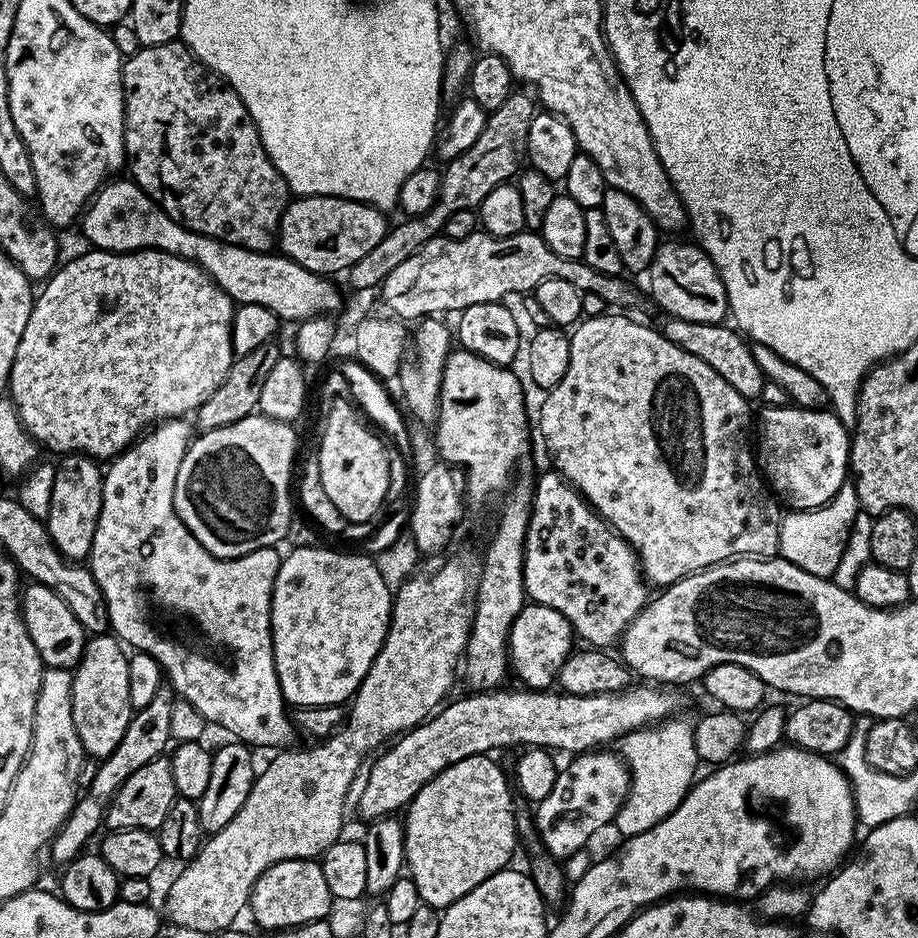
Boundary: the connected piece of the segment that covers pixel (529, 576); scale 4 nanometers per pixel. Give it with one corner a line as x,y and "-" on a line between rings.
555,470
542,473
540,480
538,476
534,484
531,505
532,516
528,520
528,537
524,540
524,591
527,599
533,604
550,606
554,610
558,610
558,614
562,614
571,622
573,633
575,633
579,639
581,636
581,638
588,643
585,645
591,646
596,650
611,649
611,644
614,643
623,632
625,635
625,633
631,629
636,616
642,611
645,604
647,604
650,599
650,588
646,583
646,577
640,567
640,562
635,550
596,513
595,508
584,499
584,495
582,495
573,484
569,484
568,481

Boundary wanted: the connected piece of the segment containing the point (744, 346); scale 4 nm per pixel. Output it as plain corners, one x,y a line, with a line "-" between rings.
673,318
665,321
662,325
663,334
667,340
674,342
674,346
686,350
686,354
694,354
694,358
702,358
710,370
722,374
722,378
726,378
726,382
730,382
730,386
734,386
734,390
738,390
745,400
752,402
759,397
766,383
764,375
762,370
758,370
758,362
754,362
752,344
735,327
727,328
728,324
724,322
711,324

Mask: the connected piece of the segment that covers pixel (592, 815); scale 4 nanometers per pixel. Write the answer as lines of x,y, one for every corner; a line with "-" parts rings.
589,750
583,754
571,757
568,765
561,767
556,773
556,781
552,787
552,793
545,800
535,805
534,823
538,833
539,843
544,843
543,851
549,857
561,858
560,856
572,856
579,848
588,844
588,839
599,828
604,828
613,823
616,813
620,811
625,800
630,796
630,773
628,765
619,755
611,756
608,750

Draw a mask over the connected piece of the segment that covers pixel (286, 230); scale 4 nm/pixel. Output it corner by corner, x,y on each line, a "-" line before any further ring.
302,196
293,199
284,209
278,229
278,248
283,255
317,274
343,273
351,264
358,262
358,258
366,258
366,254
382,242
390,227
384,216
381,209
362,200
346,200
342,196

